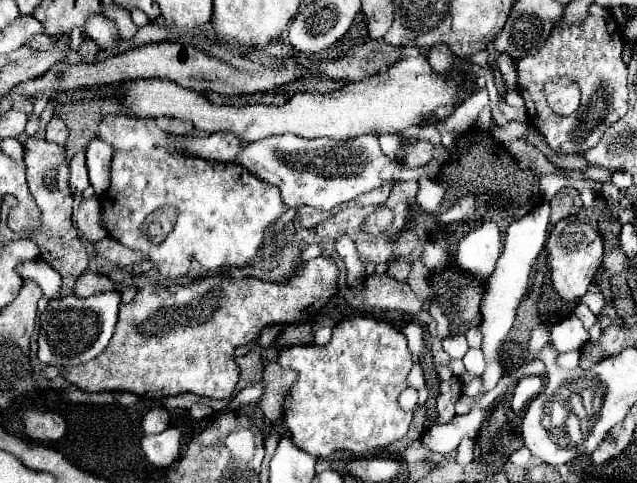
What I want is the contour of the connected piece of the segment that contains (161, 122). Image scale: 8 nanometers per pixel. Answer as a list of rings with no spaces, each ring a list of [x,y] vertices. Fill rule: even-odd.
[[[156,118],[156,124],[164,132],[174,134],[174,136],[186,136],[186,134],[192,134],[194,132],[192,122],[184,122],[184,120],[178,120],[178,118]]]

